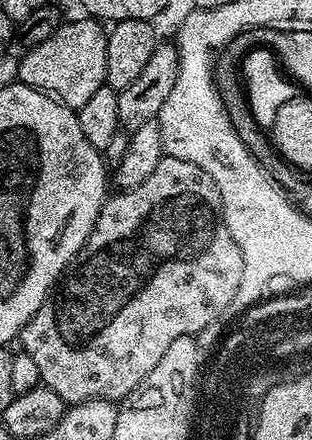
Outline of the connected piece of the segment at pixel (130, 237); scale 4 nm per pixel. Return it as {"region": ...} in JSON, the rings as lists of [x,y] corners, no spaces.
{"region":[[[166,155],[160,165],[156,165],[156,169],[152,169],[152,173],[138,187],[133,187],[127,191],[118,191],[111,194],[103,203],[100,213],[96,217],[96,225],[92,229],[92,233],[88,237],[88,241],[80,249],[78,256],[66,266],[66,270],[62,272],[61,279],[54,284],[54,290],[47,295],[45,301],[40,305],[40,309],[36,309],[36,313],[24,325],[20,336],[21,350],[28,357],[32,357],[32,361],[36,361],[36,369],[40,369],[40,377],[42,378],[41,386],[52,389],[52,393],[56,393],[56,397],[60,397],[68,405],[75,403],[83,403],[84,401],[92,401],[93,399],[109,399],[111,401],[121,401],[126,398],[128,393],[132,393],[132,389],[136,389],[136,385],[140,385],[140,381],[144,381],[144,377],[148,377],[148,373],[152,373],[152,369],[156,369],[156,364],[160,362],[160,357],[164,357],[164,352],[168,350],[168,345],[172,345],[172,341],[176,341],[185,335],[198,336],[201,331],[208,325],[218,323],[221,315],[224,316],[229,312],[232,297],[236,297],[236,289],[240,289],[240,277],[244,277],[244,257],[240,257],[240,245],[236,245],[236,241],[232,237],[232,233],[228,233],[228,225],[222,220],[222,202],[220,201],[220,193],[216,189],[216,185],[212,181],[212,177],[208,177],[208,173],[204,173],[204,169],[200,169],[200,165],[192,165],[192,161],[184,161],[177,159],[171,155]]]}

